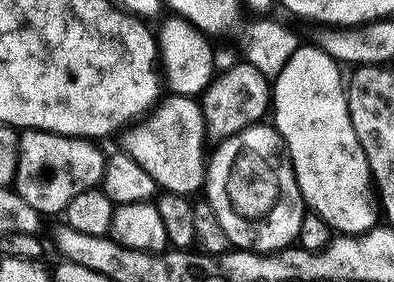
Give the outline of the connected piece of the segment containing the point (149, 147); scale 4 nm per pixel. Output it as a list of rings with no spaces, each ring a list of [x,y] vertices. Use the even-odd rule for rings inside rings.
[[[170,95],[167,98],[167,101],[166,98],[159,100],[150,110],[149,119],[141,120],[125,132],[121,148],[141,165],[150,163],[154,157],[152,172],[159,190],[194,195],[197,189],[199,192],[203,188],[208,164],[208,138],[202,106],[193,97]]]

